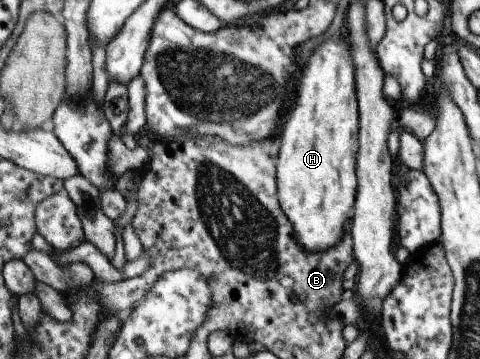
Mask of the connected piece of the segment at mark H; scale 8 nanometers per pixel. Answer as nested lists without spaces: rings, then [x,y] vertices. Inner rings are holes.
[[[325,40],[312,50],[311,56],[297,74],[297,102],[283,128],[283,144],[277,156],[278,195],[282,209],[293,223],[299,246],[314,253],[337,246],[352,228],[351,210],[358,196],[358,152],[360,147],[360,114],[357,104],[357,71],[349,44]]]

